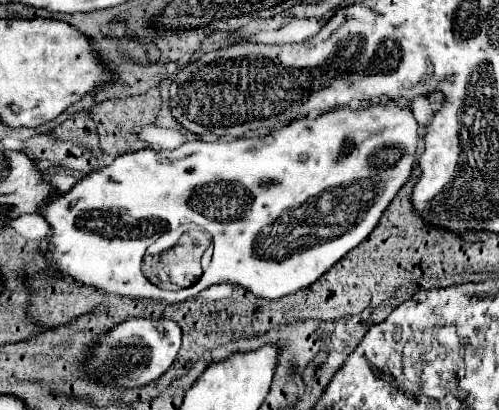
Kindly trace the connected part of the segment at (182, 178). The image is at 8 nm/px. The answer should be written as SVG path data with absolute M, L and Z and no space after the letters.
M389 101L387 105L371 103L369 107L359 107L359 109L337 109L329 111L317 117L303 117L297 119L277 131L271 131L271 135L263 139L235 139L235 141L217 141L217 143L207 143L201 139L183 143L181 147L173 151L151 151L151 149L141 149L135 153L125 153L113 159L113 163L91 171L83 179L75 183L67 193L51 195L41 207L41 215L51 227L51 235L47 239L47 245L43 247L43 253L49 261L49 267L57 271L63 277L69 277L79 283L87 283L87 247L95 247L95 243L103 243L103 247L115 247L119 255L135 255L135 259L143 259L145 249L165 231L177 229L183 223L195 223L201 225L205 231L211 231L211 243L215 247L215 267L231 267L231 279L239 279L239 287L251 291L257 297L263 299L279 299L283 295L295 293L299 289L309 287L315 283L325 271L329 271L347 251L357 247L373 229L375 223L379 223L385 207L391 203L391 199L397 195L397 191L403 187L403 183L409 179L413 163L415 163L415 151L419 145L419 125L411 113L409 107L397 107L395 101Z

